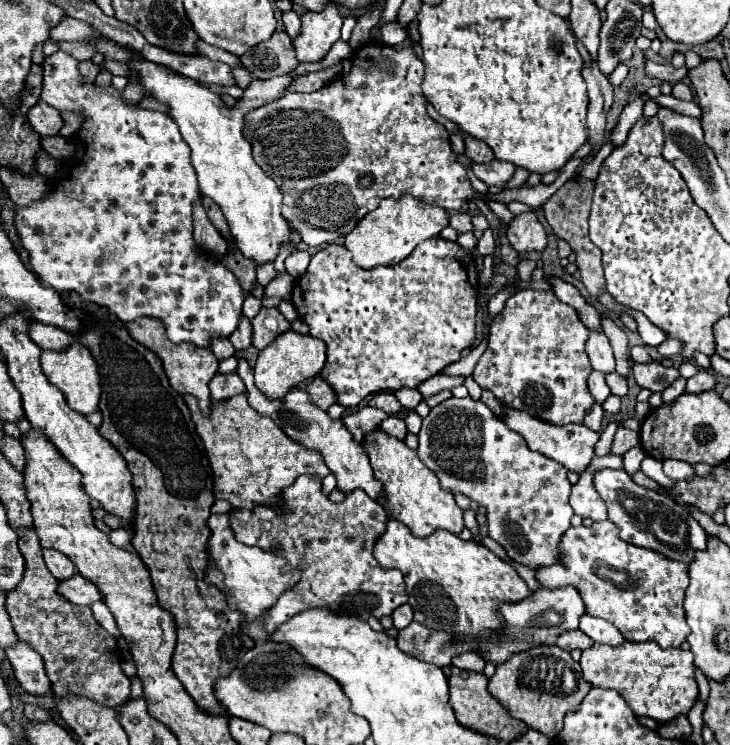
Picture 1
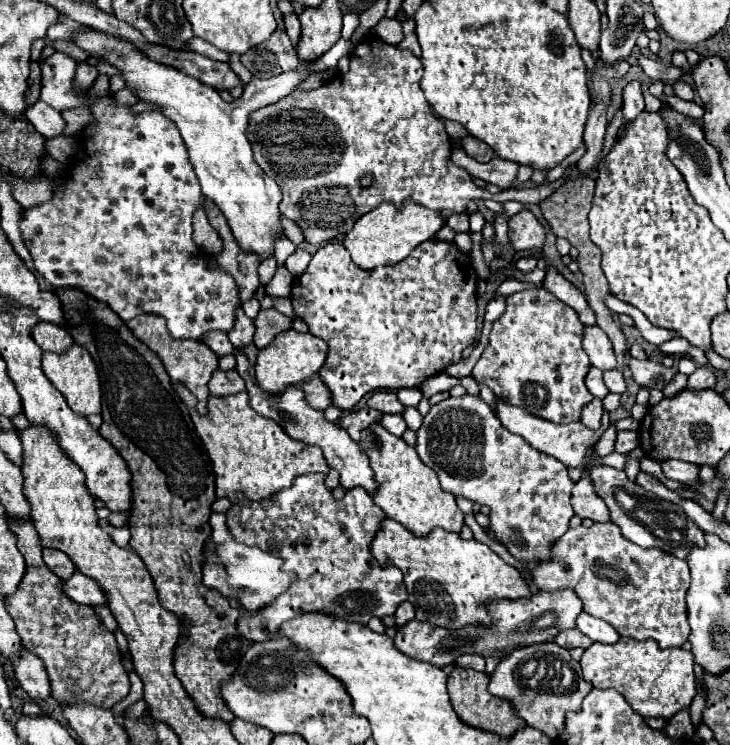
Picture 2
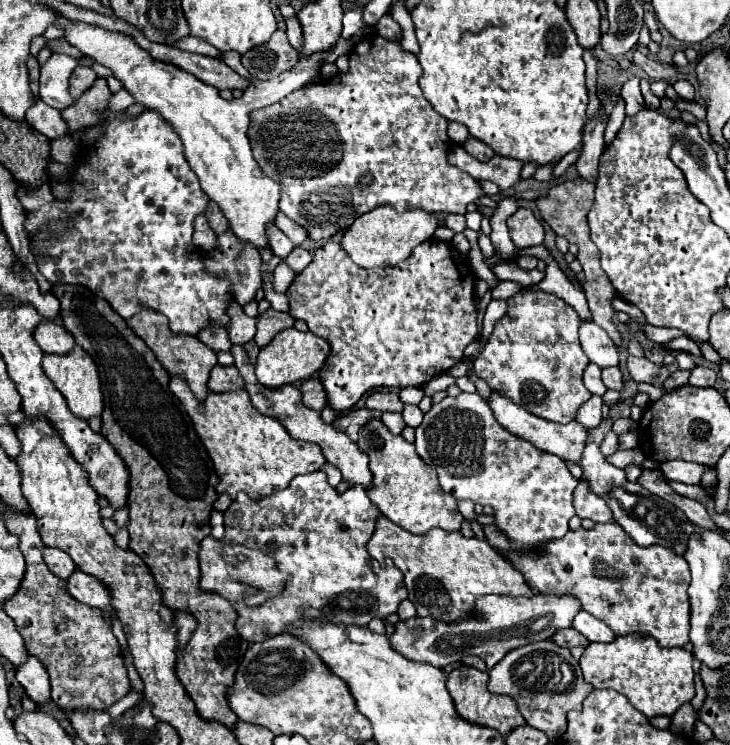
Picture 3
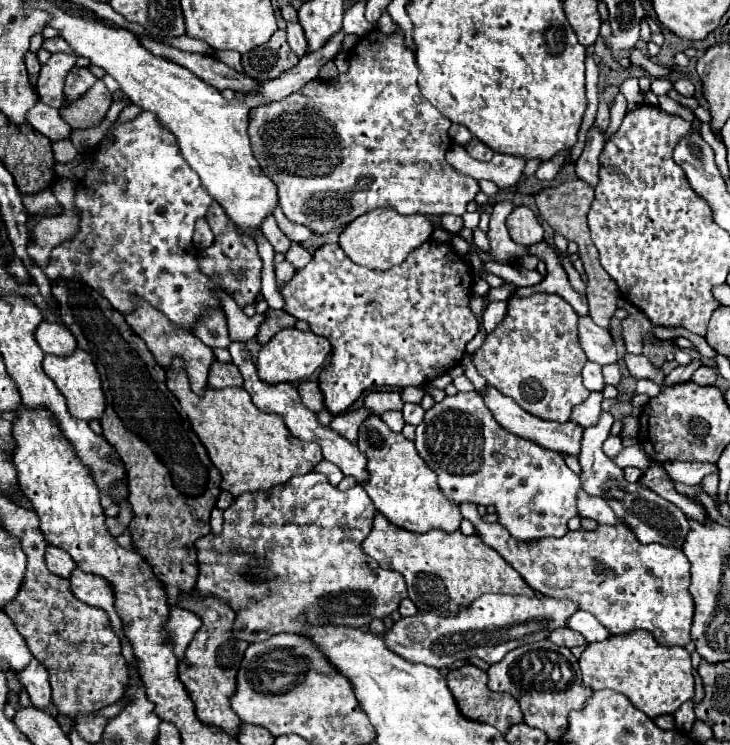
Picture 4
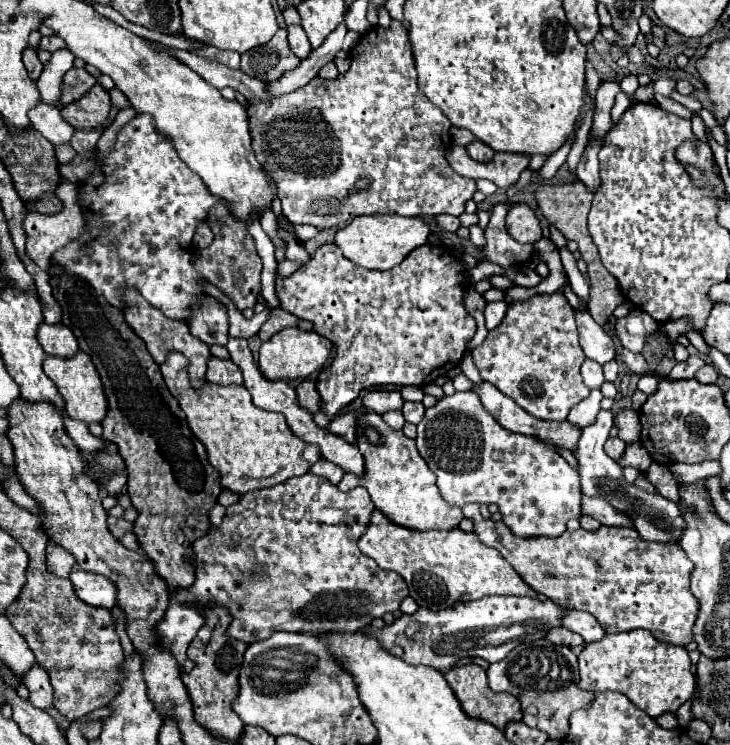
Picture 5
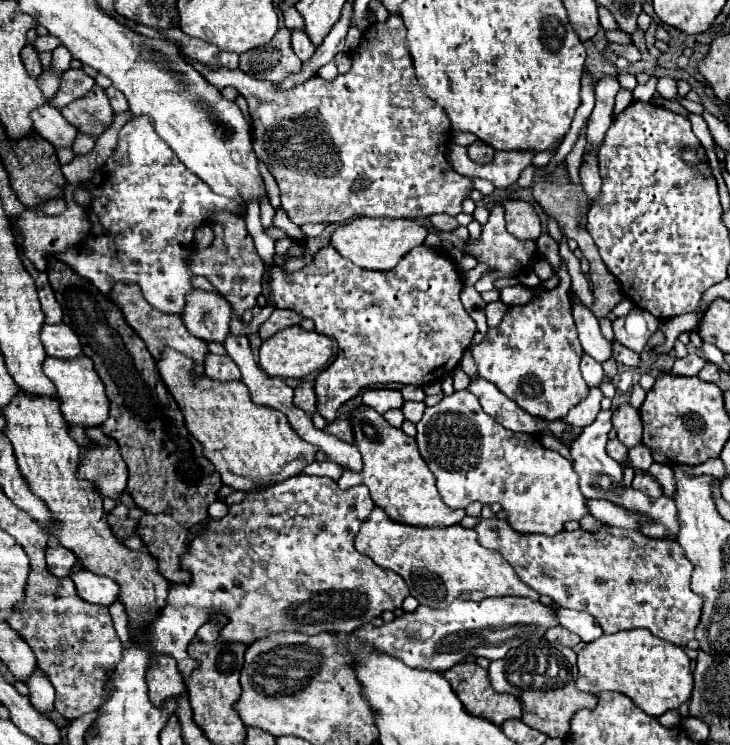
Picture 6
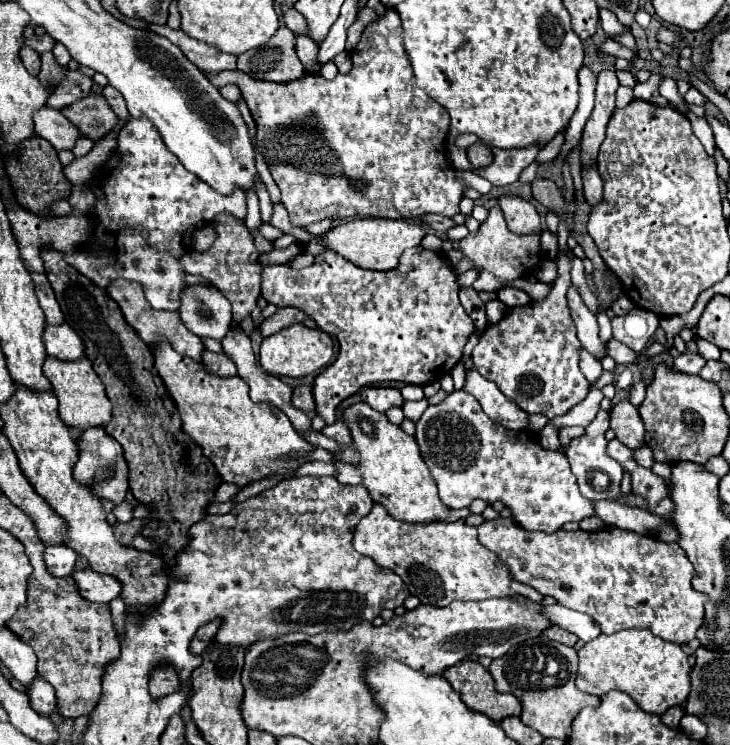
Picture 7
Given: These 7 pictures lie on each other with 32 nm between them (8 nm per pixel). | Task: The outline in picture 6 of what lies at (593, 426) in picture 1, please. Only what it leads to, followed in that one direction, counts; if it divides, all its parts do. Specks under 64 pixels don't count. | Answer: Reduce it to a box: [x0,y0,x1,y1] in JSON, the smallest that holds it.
[562,388,602,427]

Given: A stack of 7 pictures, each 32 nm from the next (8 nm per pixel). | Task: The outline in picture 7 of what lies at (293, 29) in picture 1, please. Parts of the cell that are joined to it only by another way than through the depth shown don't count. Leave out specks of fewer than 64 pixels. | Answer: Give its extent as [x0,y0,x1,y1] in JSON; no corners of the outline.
[296,34,320,74]

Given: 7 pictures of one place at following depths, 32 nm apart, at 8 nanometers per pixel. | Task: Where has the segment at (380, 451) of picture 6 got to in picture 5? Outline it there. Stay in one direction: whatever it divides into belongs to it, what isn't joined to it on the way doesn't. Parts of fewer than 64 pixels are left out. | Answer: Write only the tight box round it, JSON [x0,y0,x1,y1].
[338,412,462,530]

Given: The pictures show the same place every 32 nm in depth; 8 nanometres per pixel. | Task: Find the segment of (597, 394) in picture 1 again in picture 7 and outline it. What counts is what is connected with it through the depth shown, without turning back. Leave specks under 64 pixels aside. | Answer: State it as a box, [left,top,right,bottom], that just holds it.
[580,350,602,384]

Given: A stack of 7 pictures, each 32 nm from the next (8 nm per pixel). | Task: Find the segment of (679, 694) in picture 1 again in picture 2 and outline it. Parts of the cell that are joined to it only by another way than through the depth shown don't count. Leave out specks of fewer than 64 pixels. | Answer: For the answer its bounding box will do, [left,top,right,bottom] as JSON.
[580,638,696,720]

